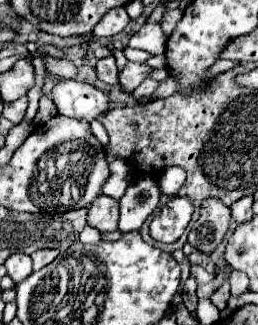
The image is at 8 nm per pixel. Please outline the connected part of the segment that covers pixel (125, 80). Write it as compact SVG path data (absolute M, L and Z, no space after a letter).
M126 63L124 71L120 73L120 85L122 85L122 91L126 93L132 93L154 69L146 63Z

